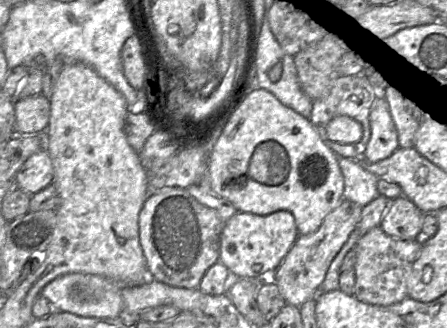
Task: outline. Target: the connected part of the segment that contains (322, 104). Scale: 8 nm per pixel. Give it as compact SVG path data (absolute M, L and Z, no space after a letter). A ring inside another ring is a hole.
M338 77L331 84L331 88L325 97L314 100L312 102L312 110L309 121L319 134L324 144L333 152L335 152L339 157L349 158L352 160L363 159L365 149L371 137L369 115L372 107L376 103L376 96L368 88L364 77ZM337 116L348 116L360 123L362 127L362 138L360 141L352 144L341 144L329 139L326 127L328 123Z

